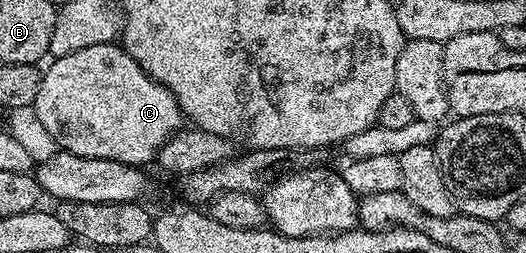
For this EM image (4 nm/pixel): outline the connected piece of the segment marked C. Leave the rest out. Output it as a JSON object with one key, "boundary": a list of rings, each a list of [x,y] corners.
{"boundary":[[[106,42],[105,44],[93,44],[93,48],[81,48],[81,52],[69,52],[69,56],[61,56],[54,59],[50,63],[52,66],[48,70],[42,71],[39,79],[39,87],[37,88],[37,96],[33,113],[39,121],[39,126],[56,142],[59,150],[68,150],[77,156],[89,156],[93,160],[117,160],[121,164],[129,164],[130,166],[146,167],[146,162],[154,163],[156,161],[159,149],[175,135],[178,130],[184,129],[185,115],[181,107],[177,104],[177,100],[173,96],[173,92],[169,92],[169,88],[165,88],[157,80],[153,80],[141,68],[141,64],[137,64],[133,60],[133,56],[129,56],[129,52],[123,49],[122,45],[115,42]]]}

